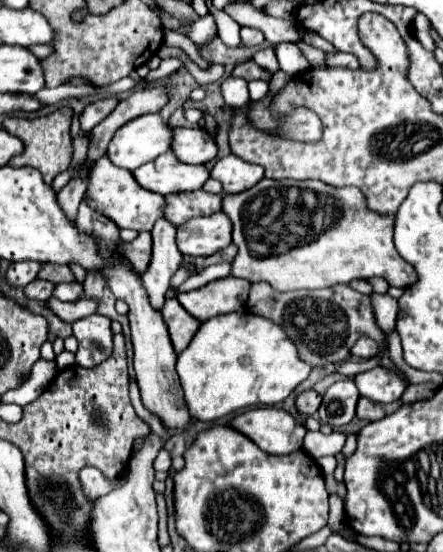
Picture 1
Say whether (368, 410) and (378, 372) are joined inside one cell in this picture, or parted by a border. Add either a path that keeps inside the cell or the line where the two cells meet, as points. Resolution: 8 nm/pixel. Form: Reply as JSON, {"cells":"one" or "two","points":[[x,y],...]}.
{"cells":"two","points":[[362,396],[366,397],[367,399],[373,400],[375,403],[384,404],[389,404],[393,403],[393,401],[402,400]]}

